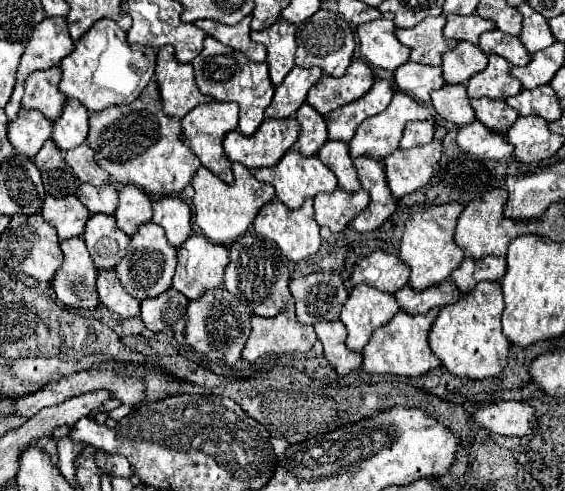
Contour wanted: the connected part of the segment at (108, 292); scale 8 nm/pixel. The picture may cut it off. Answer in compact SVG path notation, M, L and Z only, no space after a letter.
M115 270L97 272L97 292L99 292L99 300L121 318L139 316L139 300L125 292L125 288L117 280Z

